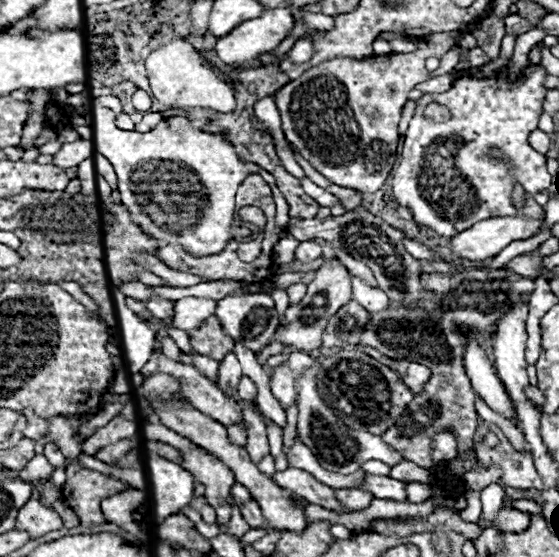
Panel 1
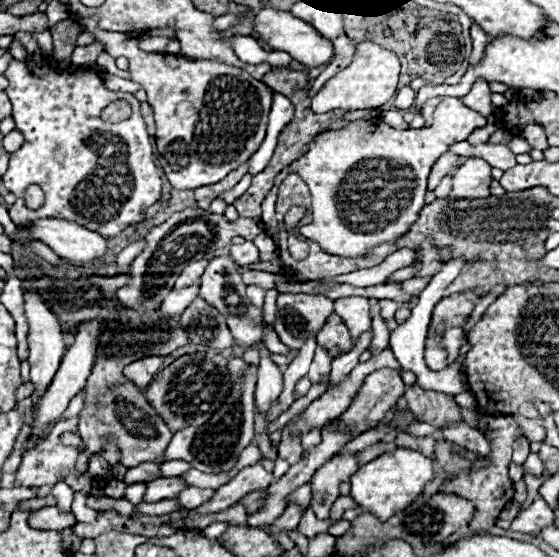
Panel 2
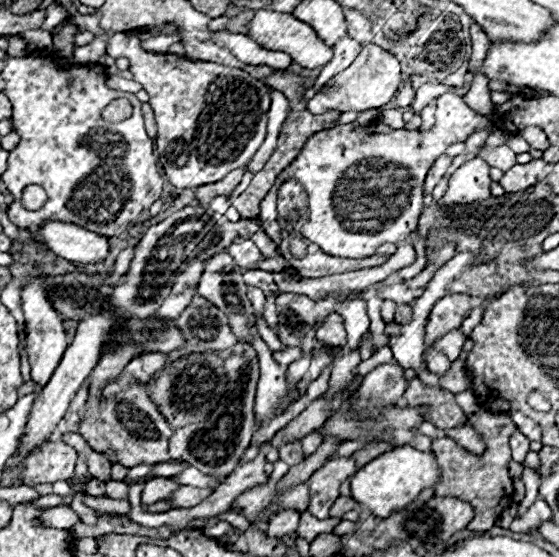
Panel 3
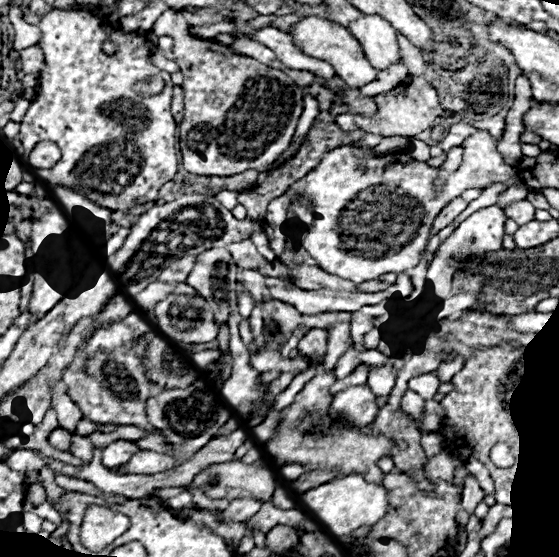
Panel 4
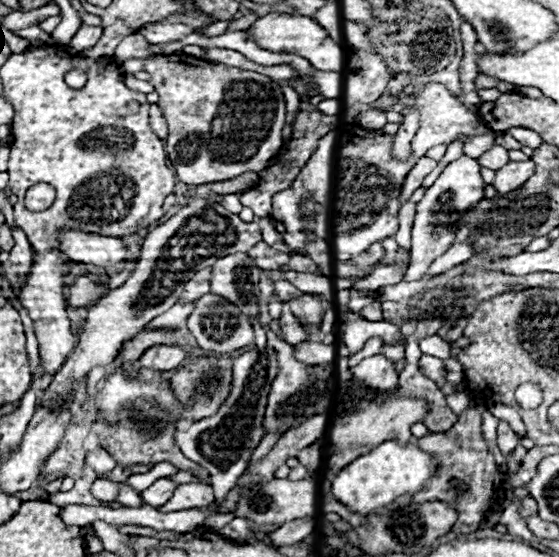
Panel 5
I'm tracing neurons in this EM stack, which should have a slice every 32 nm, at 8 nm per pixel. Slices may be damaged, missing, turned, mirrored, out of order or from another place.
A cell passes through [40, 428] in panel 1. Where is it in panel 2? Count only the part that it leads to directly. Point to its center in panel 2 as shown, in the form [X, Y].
[533, 430]

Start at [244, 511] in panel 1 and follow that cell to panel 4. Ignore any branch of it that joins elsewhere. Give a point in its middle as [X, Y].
[241, 510]

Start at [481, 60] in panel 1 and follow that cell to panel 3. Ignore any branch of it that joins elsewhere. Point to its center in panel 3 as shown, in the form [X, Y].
[83, 55]

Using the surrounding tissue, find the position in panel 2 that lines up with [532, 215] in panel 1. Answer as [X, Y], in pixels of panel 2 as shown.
[21, 215]

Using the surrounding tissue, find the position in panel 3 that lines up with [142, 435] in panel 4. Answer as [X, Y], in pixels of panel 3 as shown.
[172, 470]

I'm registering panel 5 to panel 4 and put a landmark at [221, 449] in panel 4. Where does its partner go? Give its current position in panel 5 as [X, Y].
[262, 471]

